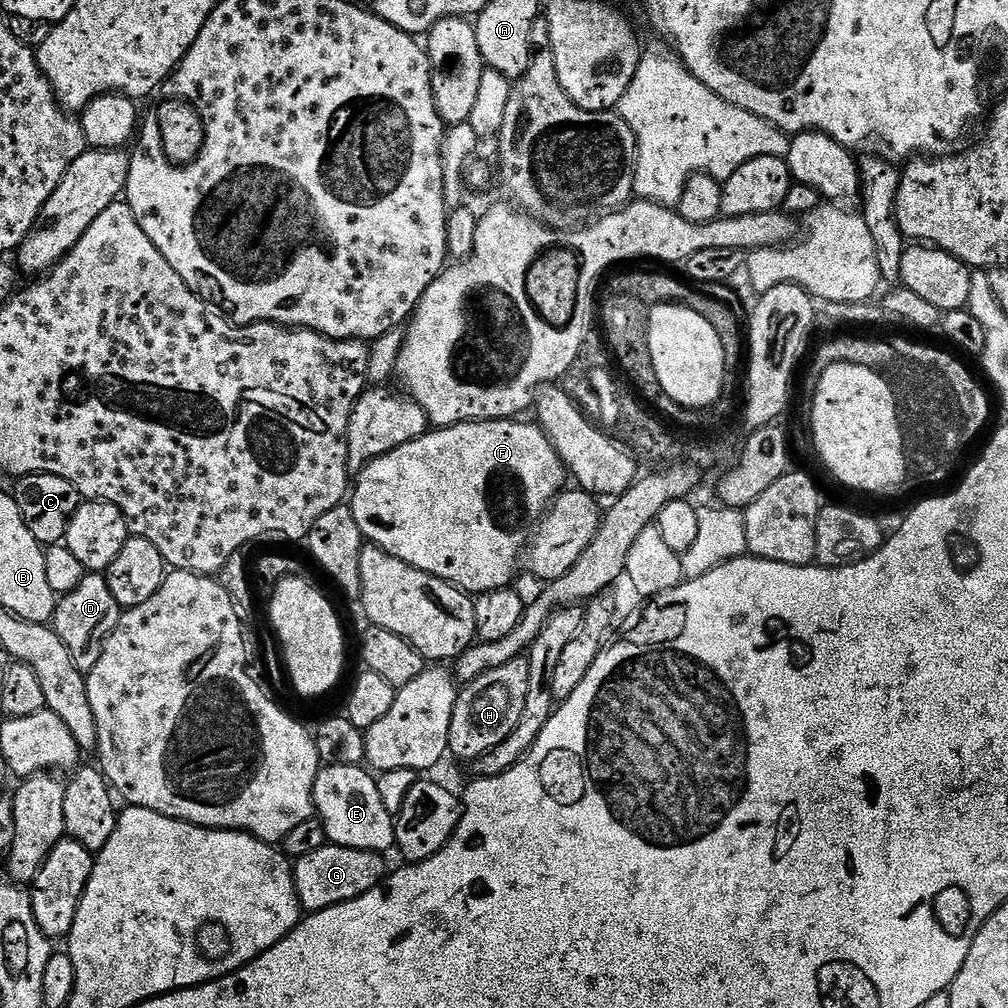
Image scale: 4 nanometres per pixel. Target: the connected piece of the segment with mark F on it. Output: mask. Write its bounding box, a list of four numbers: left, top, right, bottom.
[350,418,566,594]

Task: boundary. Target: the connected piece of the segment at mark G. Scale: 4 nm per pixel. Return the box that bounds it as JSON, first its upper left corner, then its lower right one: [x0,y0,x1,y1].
[292,842,386,914]

